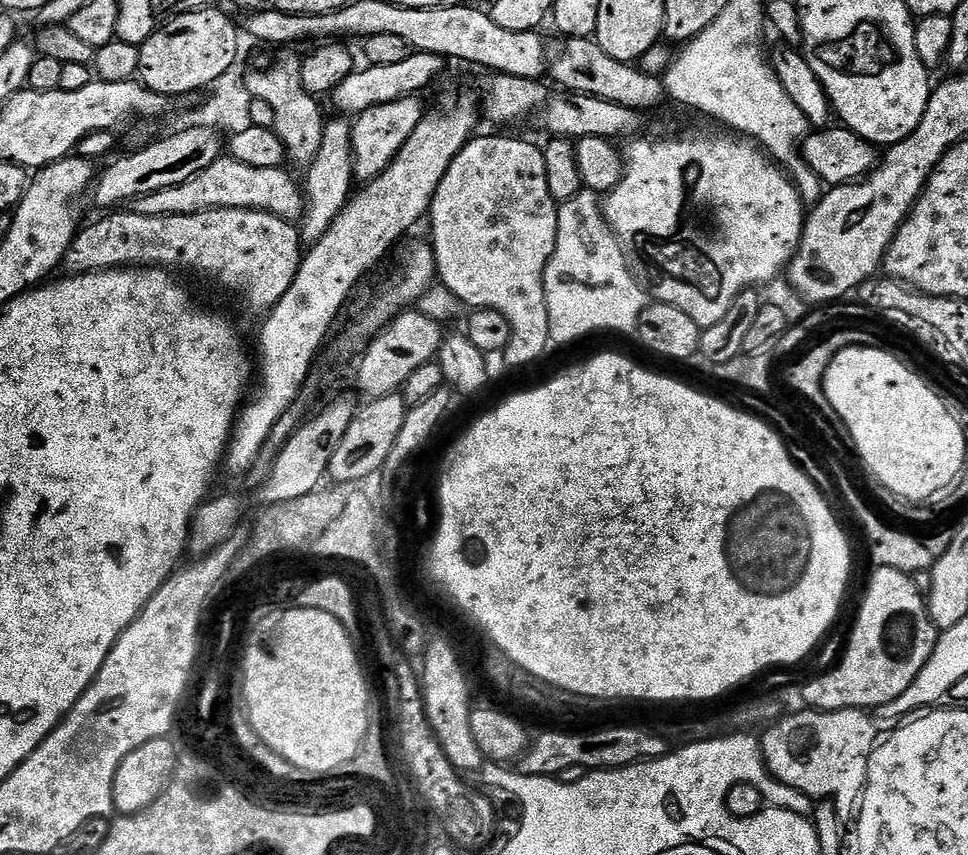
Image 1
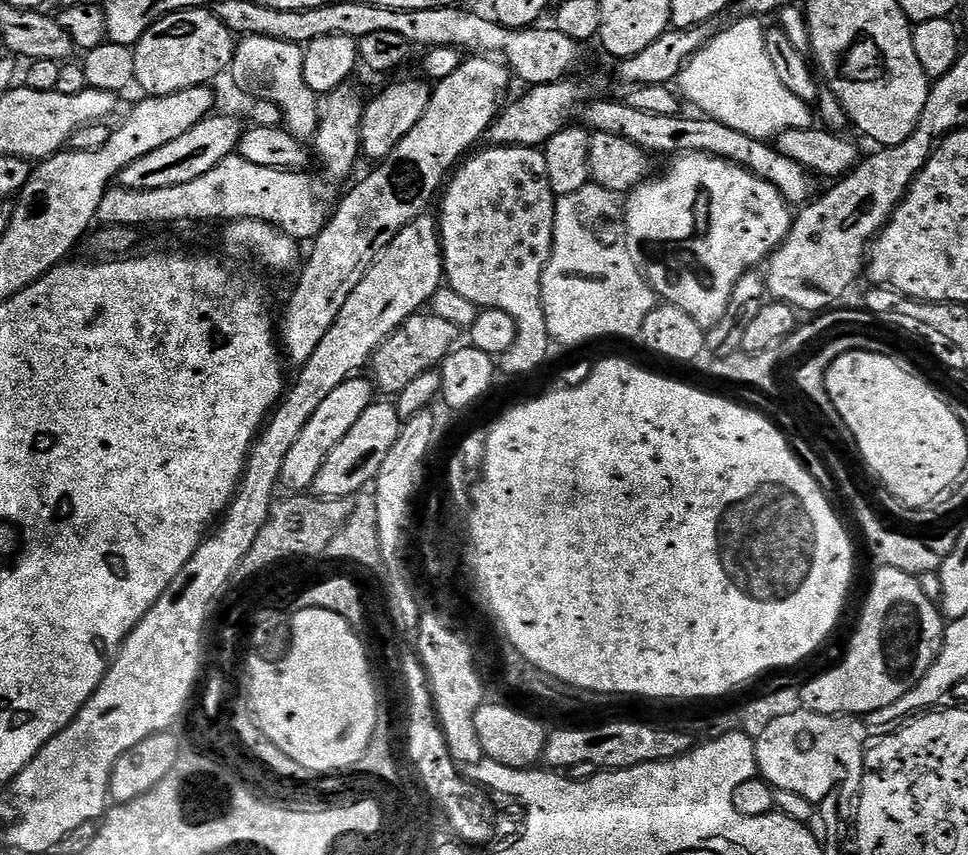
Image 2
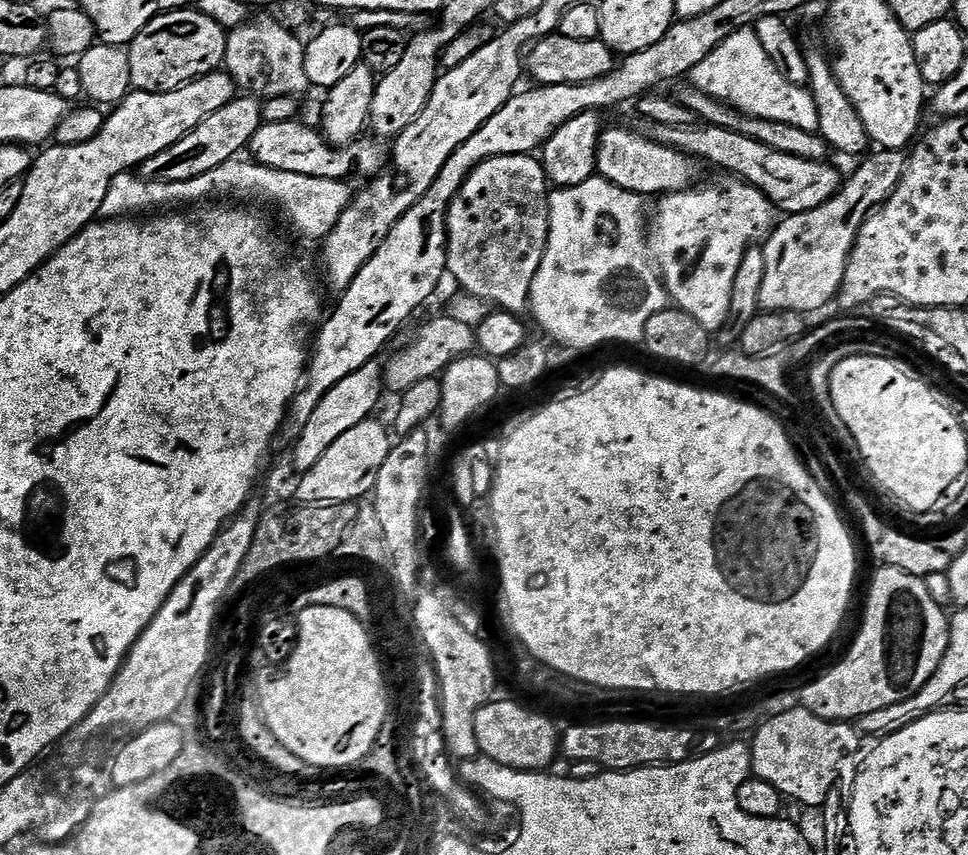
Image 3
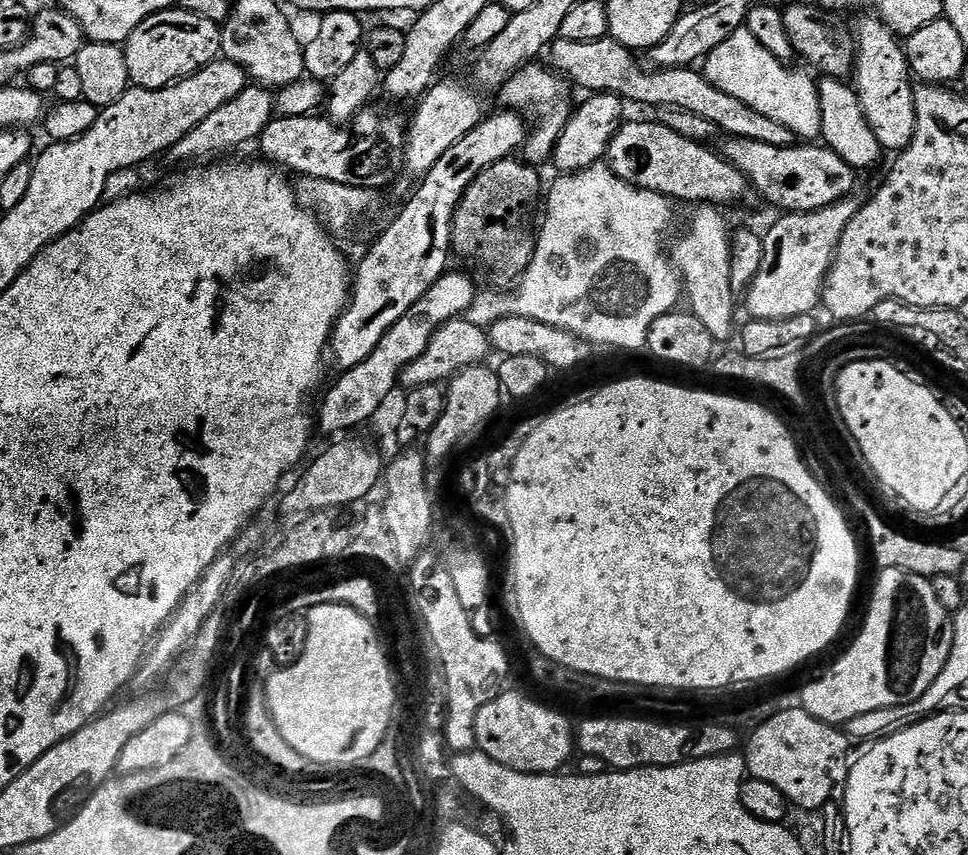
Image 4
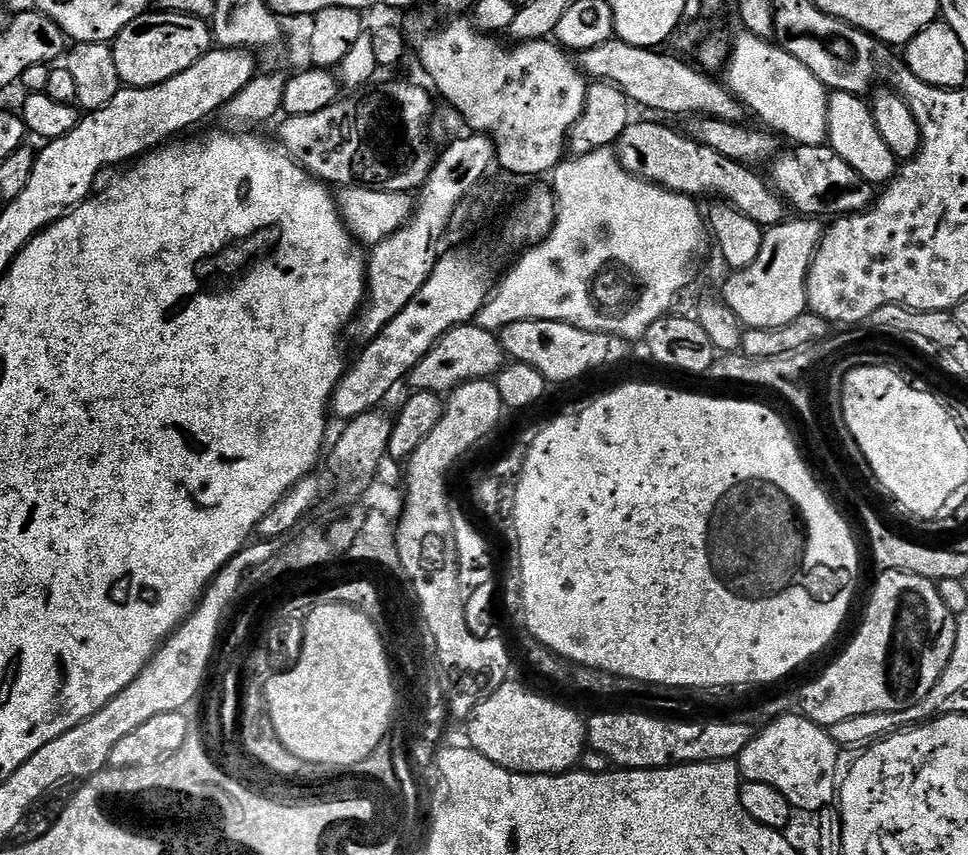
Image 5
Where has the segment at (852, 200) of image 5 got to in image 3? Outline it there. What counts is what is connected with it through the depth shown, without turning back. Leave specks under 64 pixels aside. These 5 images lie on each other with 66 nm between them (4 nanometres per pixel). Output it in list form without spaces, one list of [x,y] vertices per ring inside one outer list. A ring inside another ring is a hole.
[[[649,123],[647,127],[646,134],[654,142],[677,148],[705,165],[708,163],[716,168],[725,168],[728,171],[725,173],[746,184],[753,184],[770,201],[773,209],[780,211],[781,208],[781,213],[789,216],[822,206],[822,202],[834,198],[842,183],[842,175],[832,162],[778,154],[778,150],[770,150],[770,146],[762,146],[762,142],[754,142],[754,138],[746,138],[746,134],[731,132],[729,128],[713,124],[662,126],[654,123]]]

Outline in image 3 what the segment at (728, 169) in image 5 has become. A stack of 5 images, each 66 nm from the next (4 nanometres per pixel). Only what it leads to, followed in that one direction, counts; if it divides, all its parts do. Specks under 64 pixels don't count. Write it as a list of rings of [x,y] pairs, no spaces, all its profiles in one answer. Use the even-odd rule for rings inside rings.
[[[605,127],[600,134],[597,173],[614,186],[645,198],[659,198],[670,192],[685,192],[697,183],[701,165],[693,157],[677,148],[662,146],[647,136],[631,132],[628,128]]]

